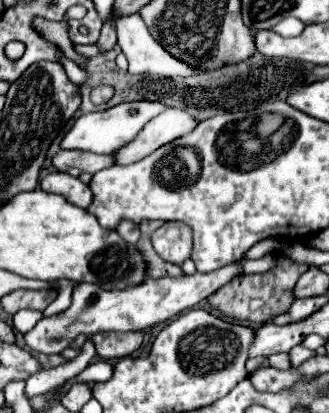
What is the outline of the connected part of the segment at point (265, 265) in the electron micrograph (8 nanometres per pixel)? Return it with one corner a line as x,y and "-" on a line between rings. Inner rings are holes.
274,253
264,255
262,259
242,259
240,261
244,273
264,273
264,271
272,269
272,263
274,263

